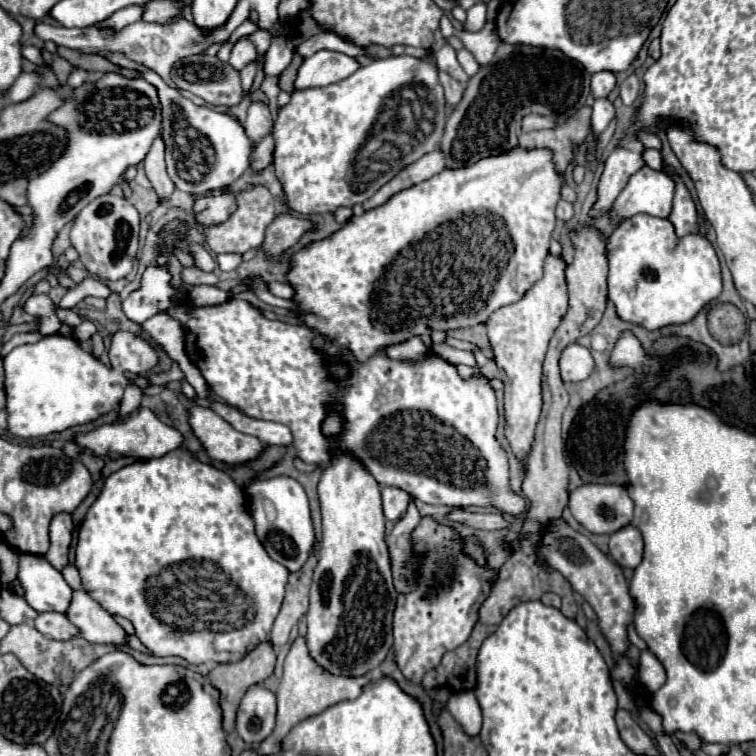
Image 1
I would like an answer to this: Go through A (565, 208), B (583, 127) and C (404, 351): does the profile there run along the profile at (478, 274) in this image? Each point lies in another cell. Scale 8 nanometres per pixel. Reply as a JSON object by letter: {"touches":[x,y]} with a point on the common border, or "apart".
{"A":{"touches":[555,211]},"B":{"touches":[546,148]},"C":{"touches":[400,343]}}

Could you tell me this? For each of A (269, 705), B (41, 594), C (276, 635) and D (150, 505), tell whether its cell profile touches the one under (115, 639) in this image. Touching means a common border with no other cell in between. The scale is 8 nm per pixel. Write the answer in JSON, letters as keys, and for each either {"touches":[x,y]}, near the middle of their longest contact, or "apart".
{"A":"apart","B":{"touches":[70,602]},"C":"apart","D":{"touches":[97,602]}}

